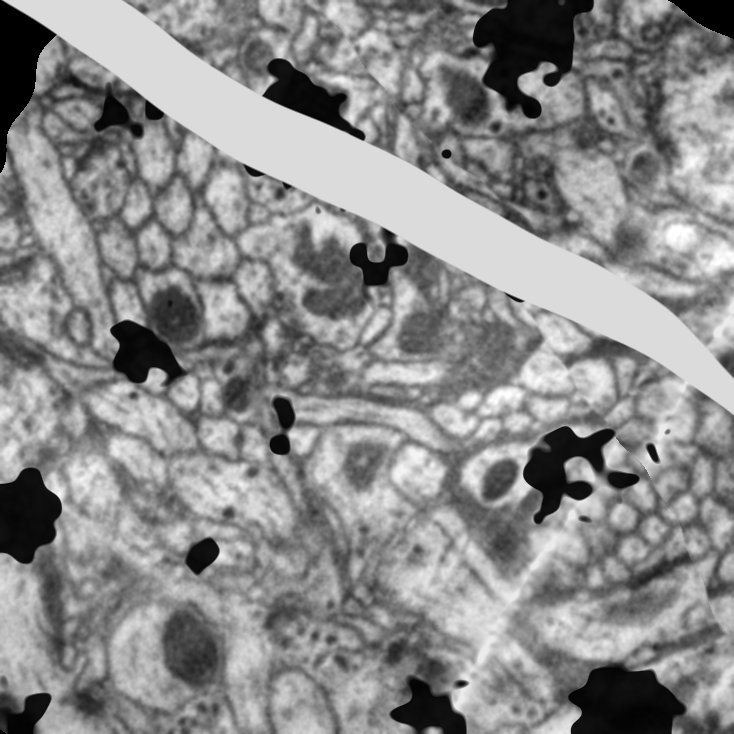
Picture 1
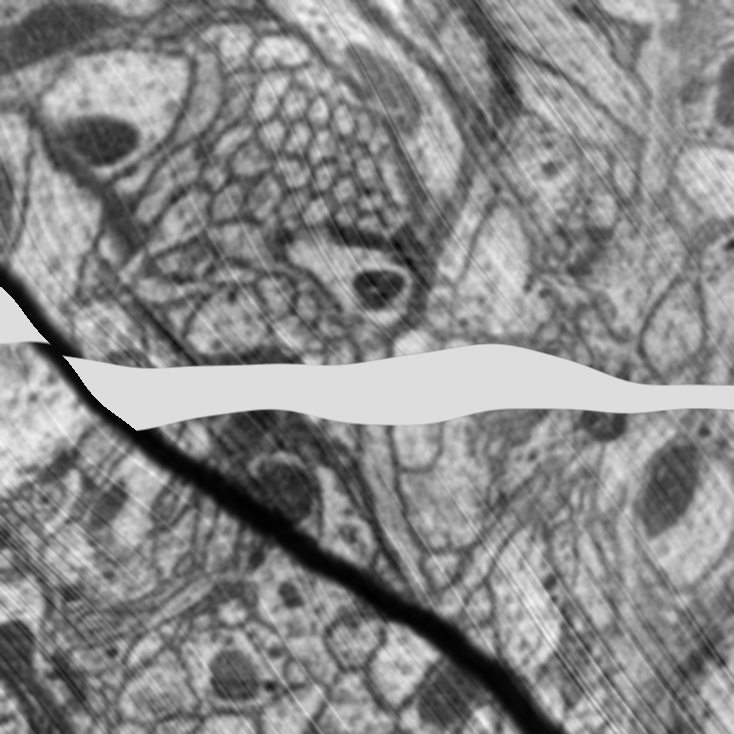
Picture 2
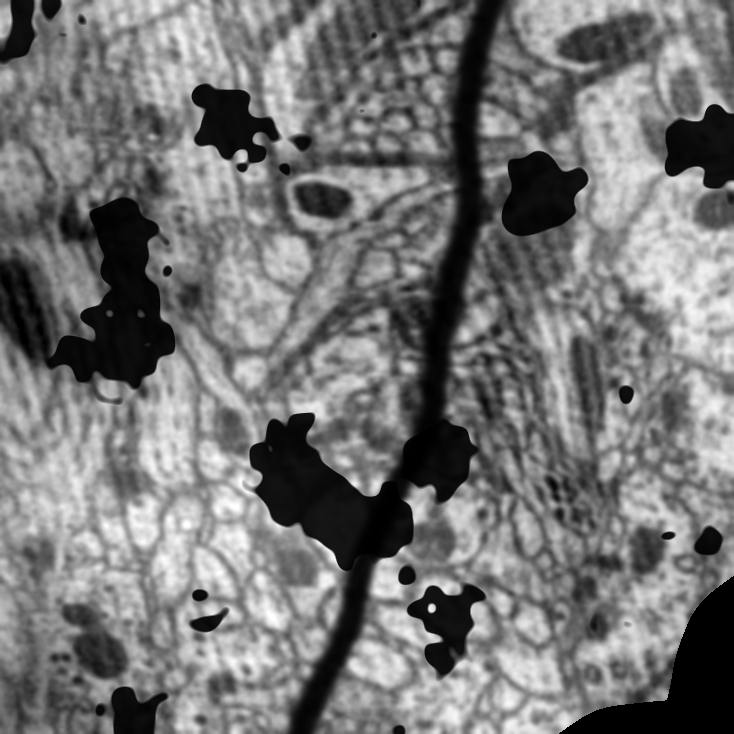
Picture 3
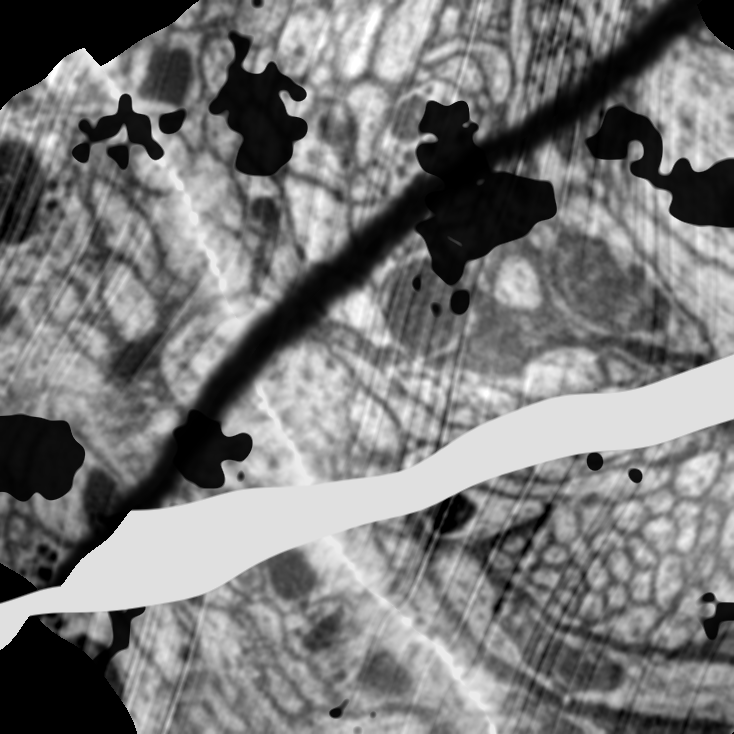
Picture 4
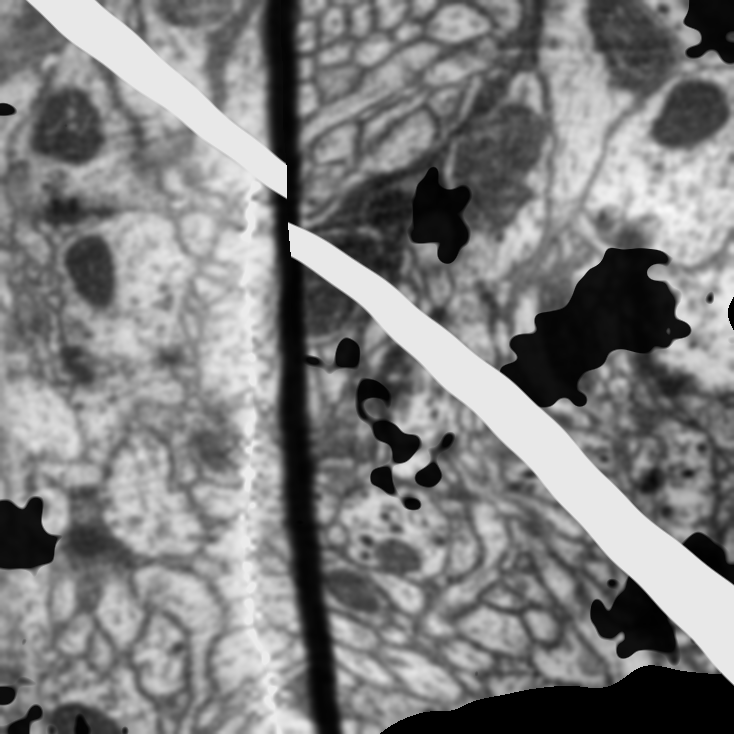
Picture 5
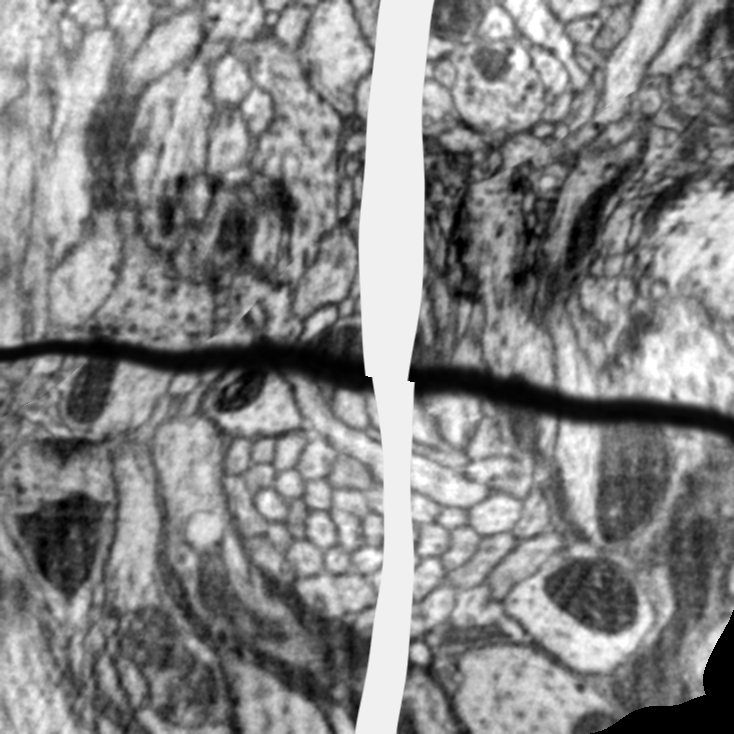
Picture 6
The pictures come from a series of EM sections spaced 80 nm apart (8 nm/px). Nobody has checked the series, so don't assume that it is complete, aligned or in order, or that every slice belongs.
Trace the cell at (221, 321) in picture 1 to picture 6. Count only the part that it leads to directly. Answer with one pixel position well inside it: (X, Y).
(336, 53)

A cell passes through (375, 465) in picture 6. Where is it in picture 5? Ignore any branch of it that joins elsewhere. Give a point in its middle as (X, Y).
(402, 70)

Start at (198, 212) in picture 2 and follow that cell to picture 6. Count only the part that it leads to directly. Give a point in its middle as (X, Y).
(499, 513)

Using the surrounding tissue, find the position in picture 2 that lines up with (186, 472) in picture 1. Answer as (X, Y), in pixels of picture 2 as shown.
(535, 636)

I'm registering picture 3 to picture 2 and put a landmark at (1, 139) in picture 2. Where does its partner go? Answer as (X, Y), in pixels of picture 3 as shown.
(688, 42)

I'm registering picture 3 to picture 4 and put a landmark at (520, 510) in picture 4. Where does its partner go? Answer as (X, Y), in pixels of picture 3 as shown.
(394, 181)

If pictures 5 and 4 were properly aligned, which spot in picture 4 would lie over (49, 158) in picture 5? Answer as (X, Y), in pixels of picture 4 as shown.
(348, 674)

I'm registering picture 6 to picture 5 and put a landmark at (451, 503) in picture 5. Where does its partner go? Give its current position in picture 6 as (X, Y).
(552, 120)

